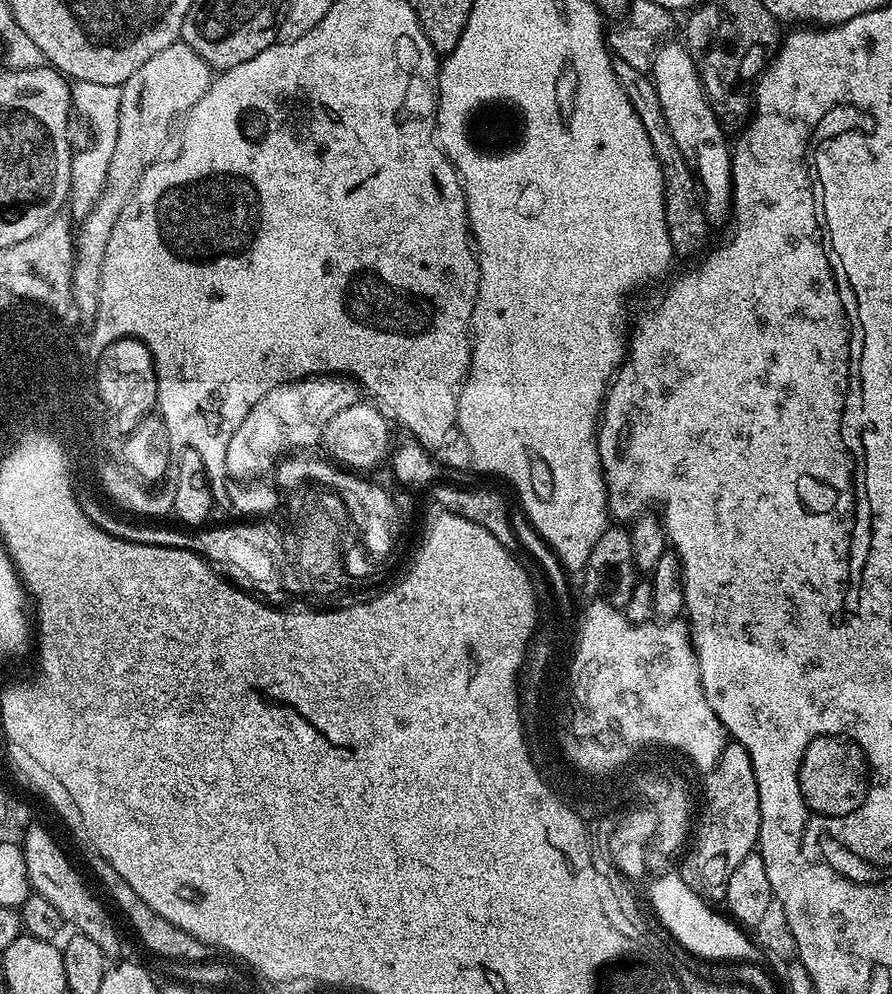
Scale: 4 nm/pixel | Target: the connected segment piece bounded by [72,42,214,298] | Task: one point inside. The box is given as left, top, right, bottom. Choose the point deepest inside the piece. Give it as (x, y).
(167, 86)

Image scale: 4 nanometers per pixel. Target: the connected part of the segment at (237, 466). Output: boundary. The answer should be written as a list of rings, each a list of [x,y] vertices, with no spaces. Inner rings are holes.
[[[305,378],[302,380],[292,380],[289,384],[279,384],[274,386],[242,418],[238,430],[230,438],[226,446],[226,466],[228,476],[240,482],[248,482],[253,478],[260,478],[263,472],[271,473],[278,458],[285,454],[295,453],[297,450],[308,450],[311,444],[319,445],[324,435],[324,427],[330,422],[330,418],[338,414],[340,410],[357,403],[358,388],[351,379],[348,378]]]

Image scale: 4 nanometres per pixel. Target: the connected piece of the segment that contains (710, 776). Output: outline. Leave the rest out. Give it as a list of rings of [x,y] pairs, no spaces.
[[[735,742],[725,743],[722,758],[703,777],[702,795],[709,800],[708,817],[700,840],[700,872],[712,888],[712,898],[723,893],[734,866],[742,863],[757,847],[760,839],[760,803],[758,802],[758,782],[754,778],[754,766],[746,746]]]

